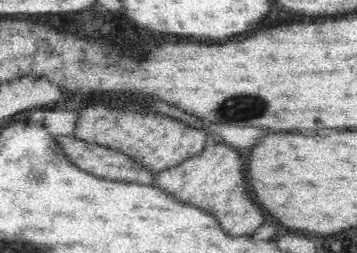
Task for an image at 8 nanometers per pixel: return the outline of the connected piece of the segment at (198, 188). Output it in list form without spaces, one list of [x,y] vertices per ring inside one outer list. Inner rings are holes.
[[[212,144],[196,156],[173,166],[172,168],[156,173],[152,185],[164,189],[167,194],[172,194],[182,202],[190,202],[216,214],[224,230],[232,236],[236,234],[250,234],[258,226],[264,224],[264,212],[256,206],[248,192],[246,182],[246,158],[226,144]]]

